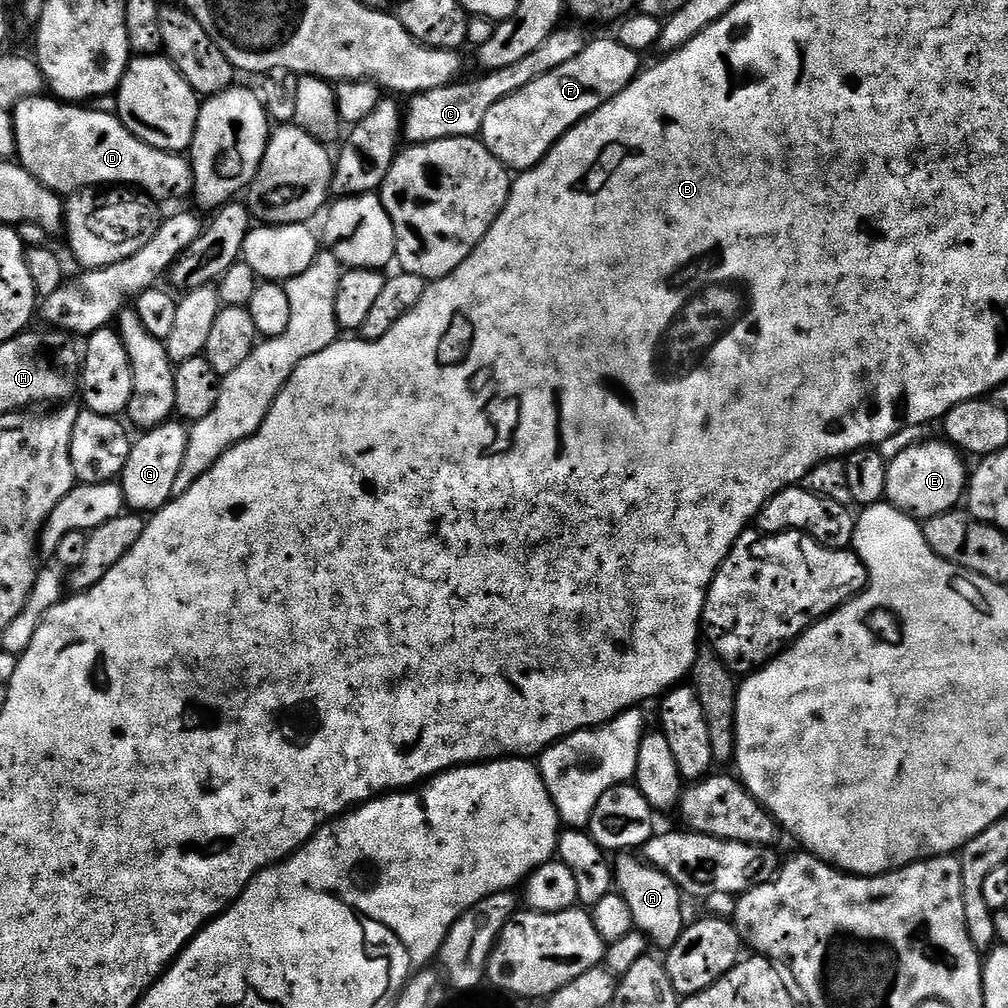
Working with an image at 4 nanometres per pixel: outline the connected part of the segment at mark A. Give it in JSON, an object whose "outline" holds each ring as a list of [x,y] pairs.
{"outline":[[[620,854],[614,860],[614,888],[619,896],[626,898],[633,925],[643,932],[655,947],[657,944],[661,950],[672,948],[686,927],[684,908],[680,905],[682,893],[679,886],[662,869],[649,864],[639,855]]]}

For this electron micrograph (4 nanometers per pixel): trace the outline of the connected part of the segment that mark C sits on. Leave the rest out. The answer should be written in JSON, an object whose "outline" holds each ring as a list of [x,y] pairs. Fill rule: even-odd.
{"outline":[[[561,26],[538,46],[538,50],[533,50],[526,58],[514,62],[514,66],[506,66],[502,70],[493,72],[485,71],[484,76],[476,76],[473,80],[468,80],[465,84],[453,82],[446,86],[438,86],[438,90],[426,90],[415,93],[412,100],[406,104],[406,111],[402,116],[402,136],[409,145],[425,144],[426,142],[438,142],[442,138],[466,138],[467,136],[479,137],[484,131],[486,114],[490,114],[490,109],[502,98],[522,90],[522,86],[530,86],[534,78],[542,78],[542,74],[550,74],[550,70],[558,70],[558,66],[566,66],[570,58],[578,58],[582,50],[590,42],[580,28],[567,28]]]}

